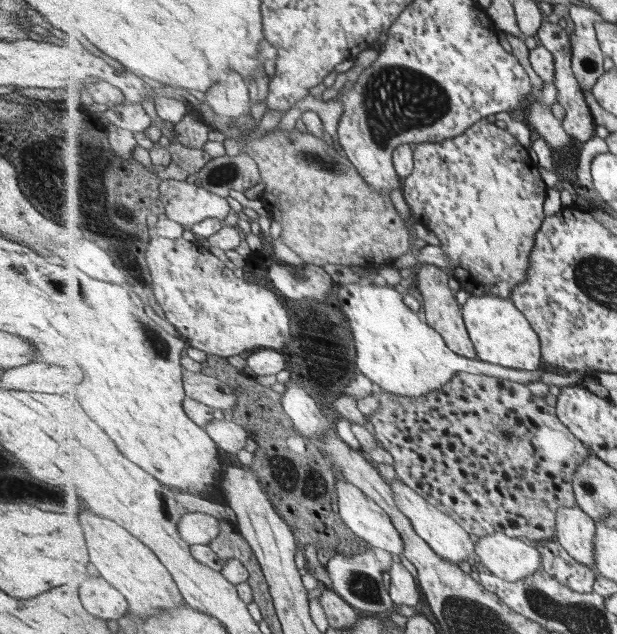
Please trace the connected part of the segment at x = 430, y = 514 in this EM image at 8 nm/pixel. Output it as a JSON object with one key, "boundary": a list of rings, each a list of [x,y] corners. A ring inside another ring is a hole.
{"boundary":[[[398,478],[392,481],[390,488],[394,490],[396,506],[407,514],[407,517],[413,522],[417,533],[442,558],[447,558],[456,565],[458,562],[468,560],[470,557],[476,558],[476,537],[471,535],[456,519],[453,519],[449,514],[441,512],[436,506],[426,501],[426,498],[423,498],[418,492],[414,491],[414,489]]]}

